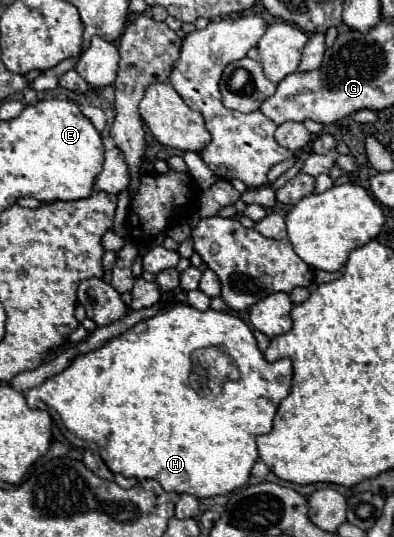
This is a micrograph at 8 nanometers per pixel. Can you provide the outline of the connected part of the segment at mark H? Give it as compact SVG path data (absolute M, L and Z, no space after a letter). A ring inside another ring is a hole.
M173 305L151 319L139 321L119 337L109 339L105 345L89 353L75 355L65 371L47 379L43 385L29 389L25 399L31 409L57 411L63 425L81 439L81 443L73 445L99 453L113 473L137 479L155 479L165 491L173 493L215 497L227 495L247 483L251 467L257 461L255 439L257 435L273 429L277 407L291 393L291 377L291 361L279 359L275 363L267 363L263 353L257 349L251 327L239 317L213 309L199 311L191 305ZM205 347L217 347L235 357L241 377L239 383L231 385L237 393L233 399L221 399L223 395L203 397L193 389L193 369L197 369L197 375L203 375L205 369L195 367L191 355Z

